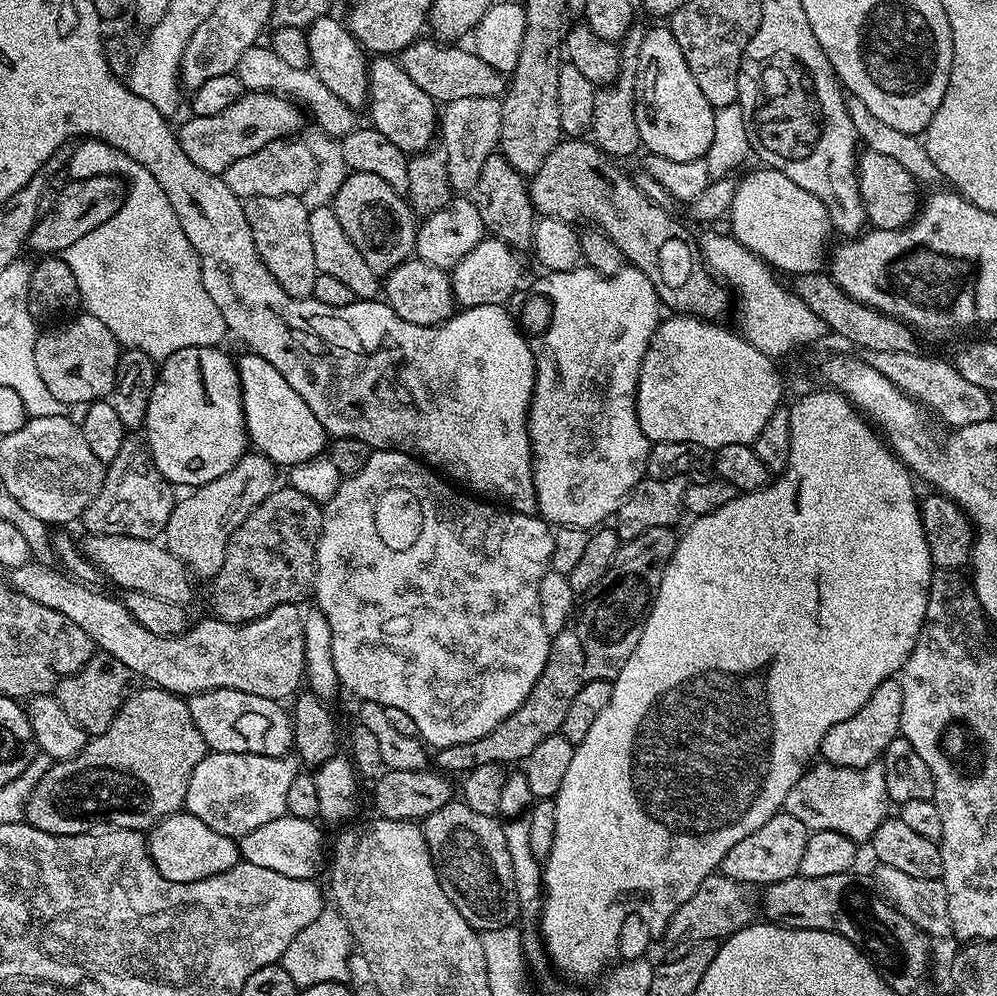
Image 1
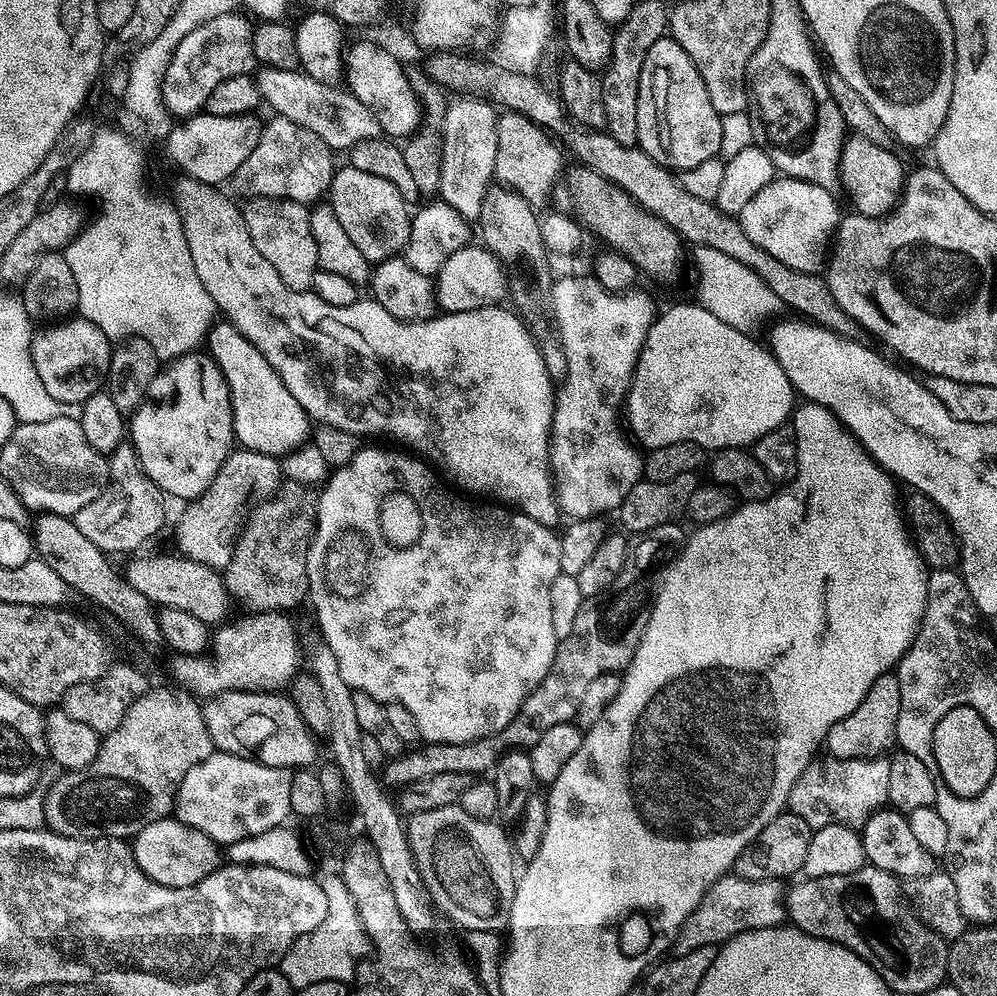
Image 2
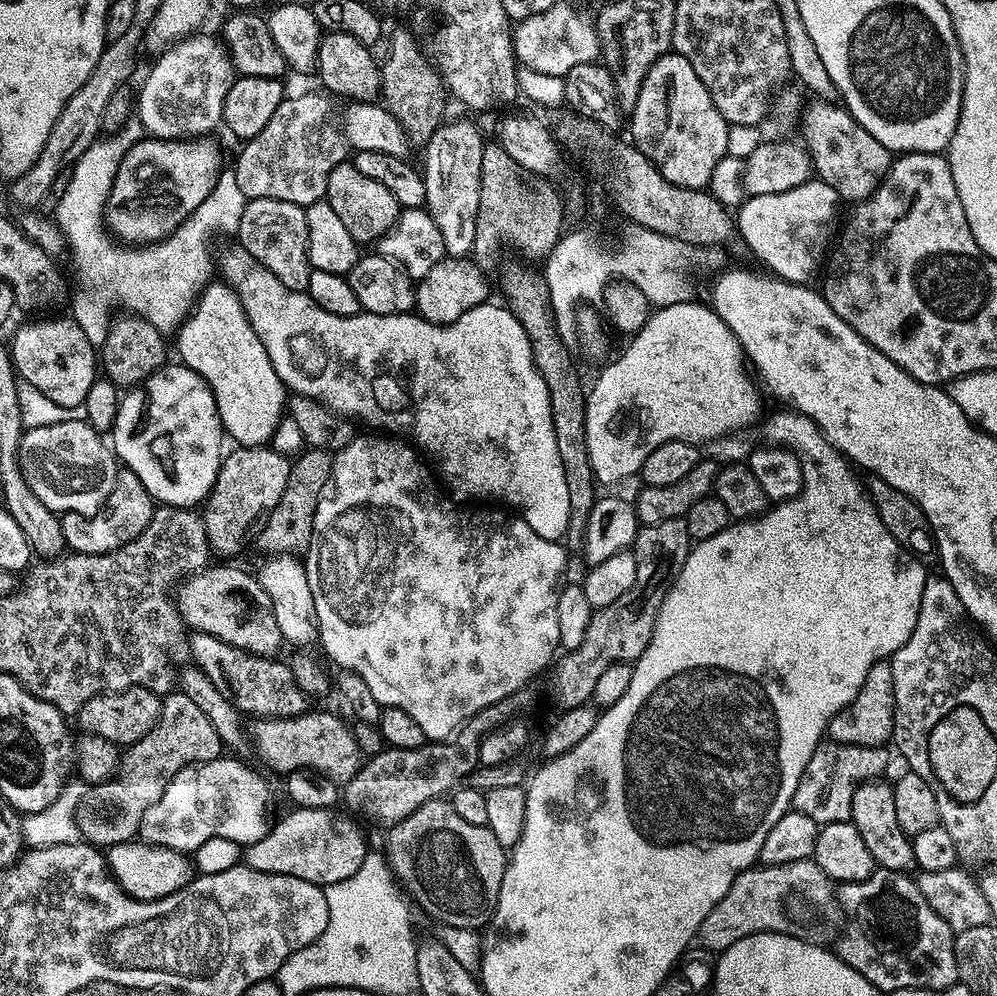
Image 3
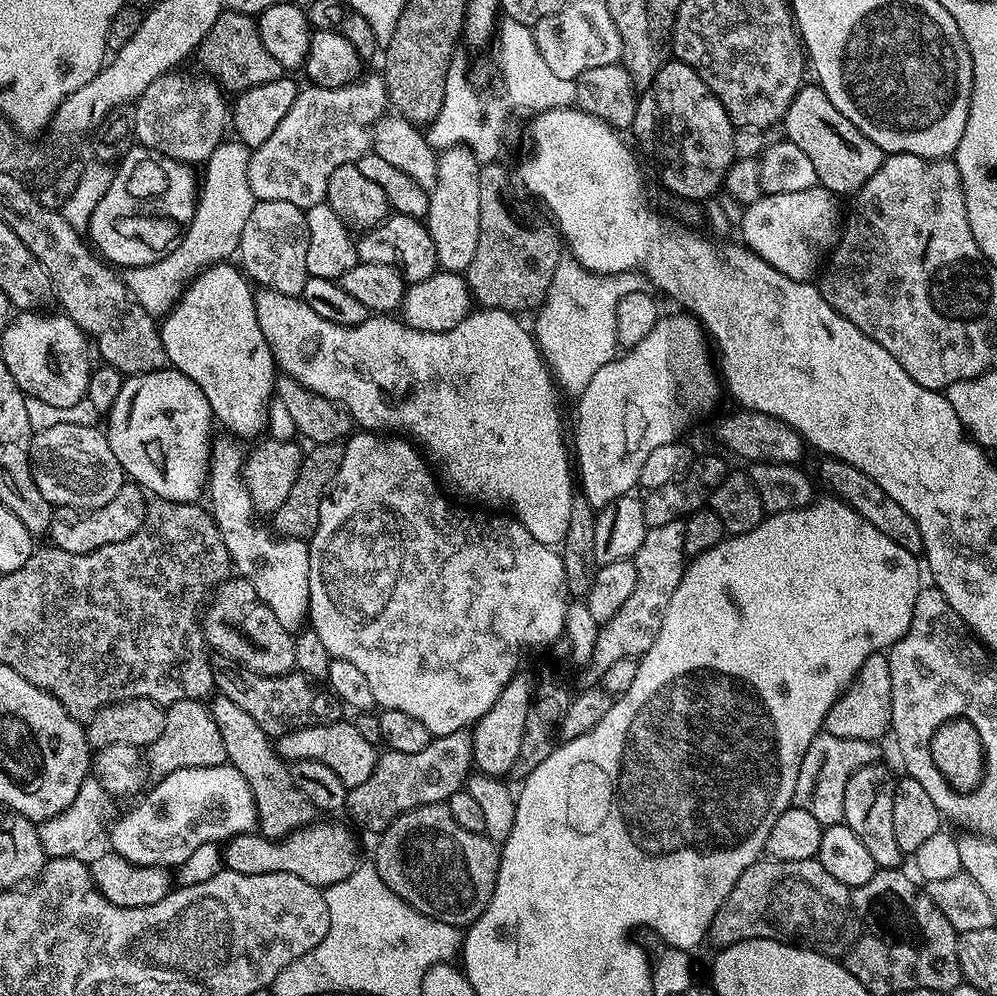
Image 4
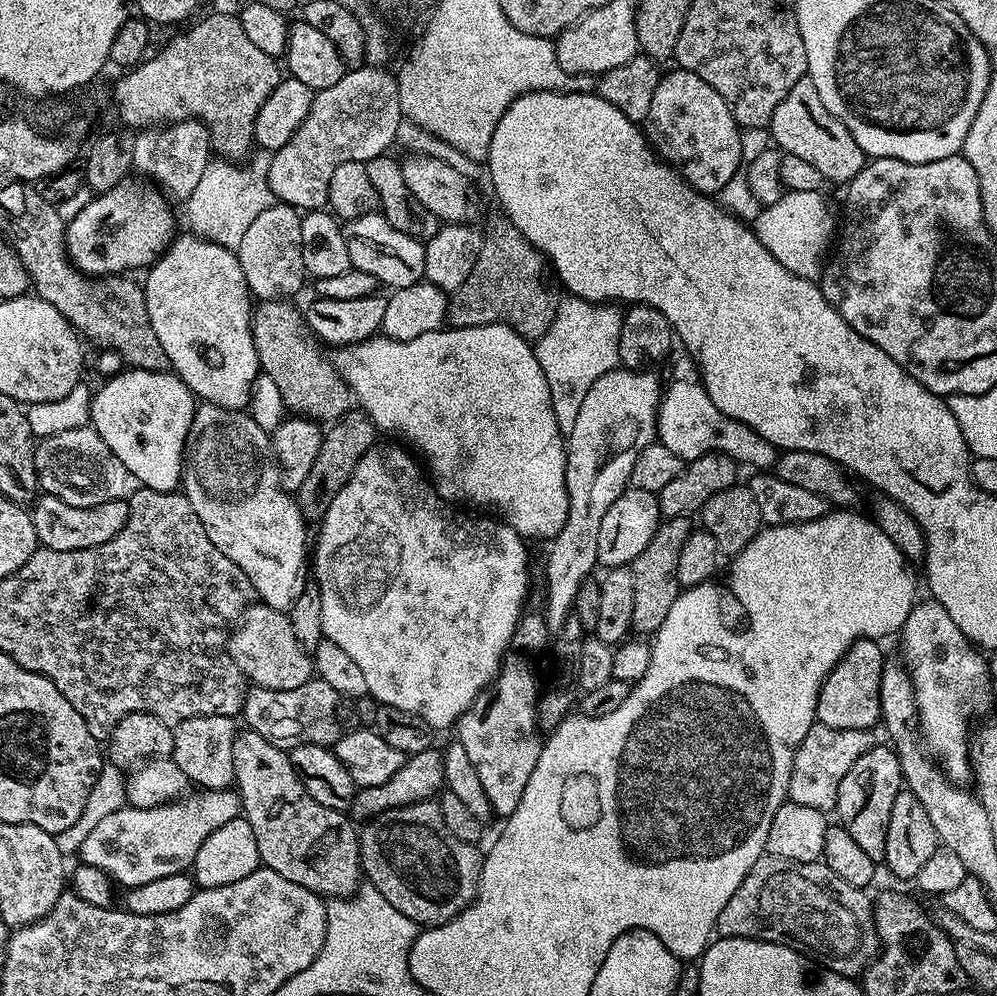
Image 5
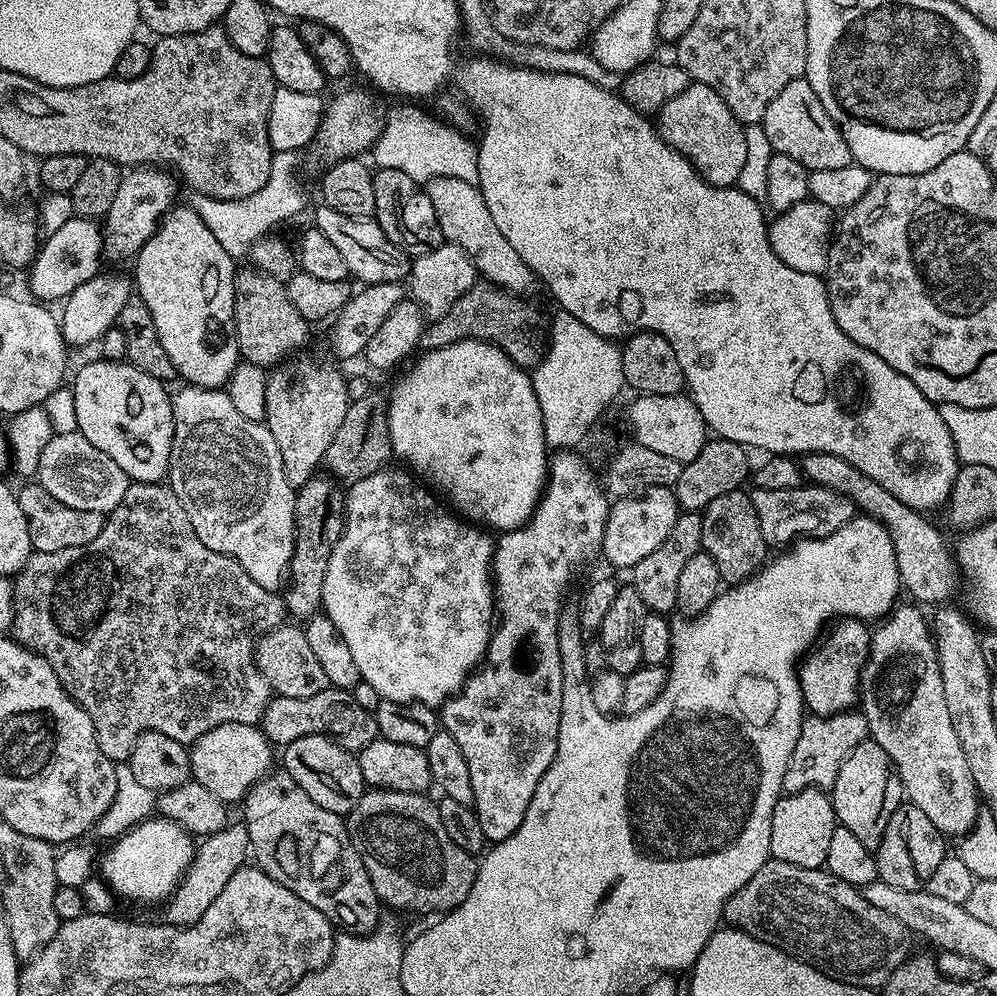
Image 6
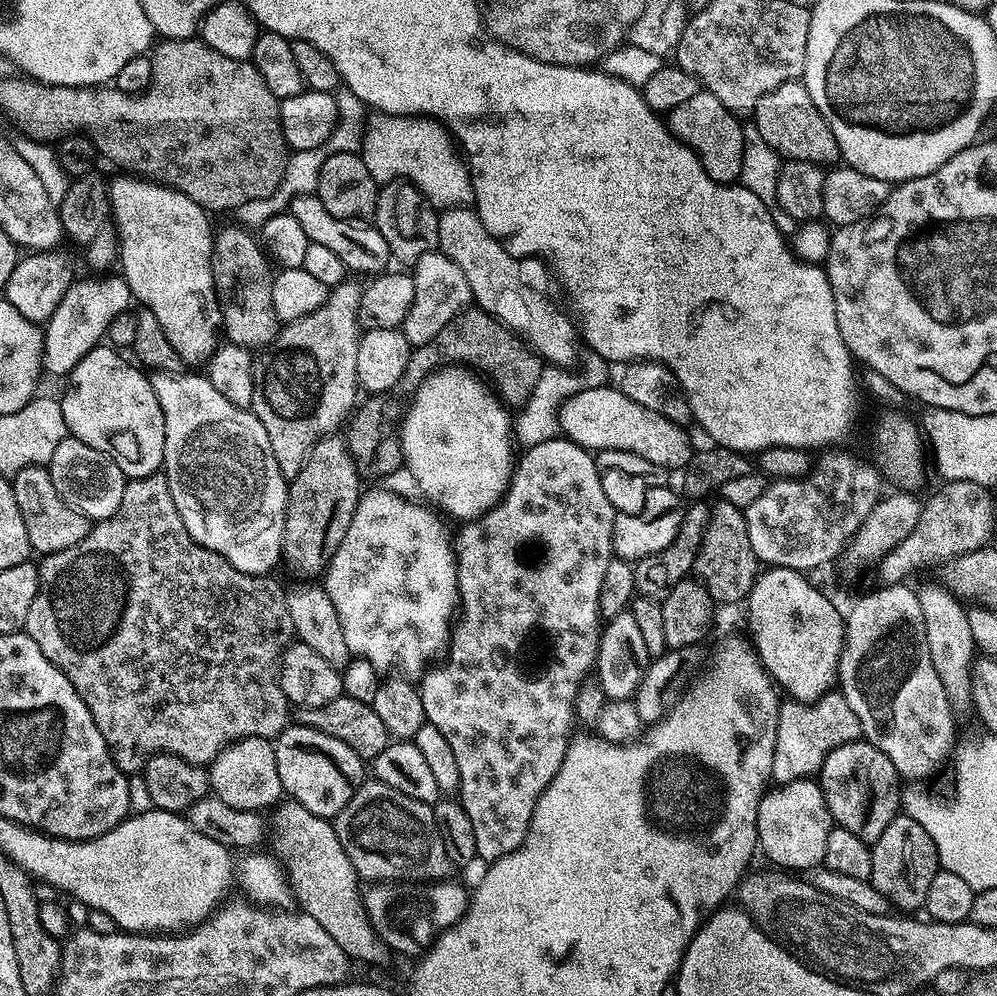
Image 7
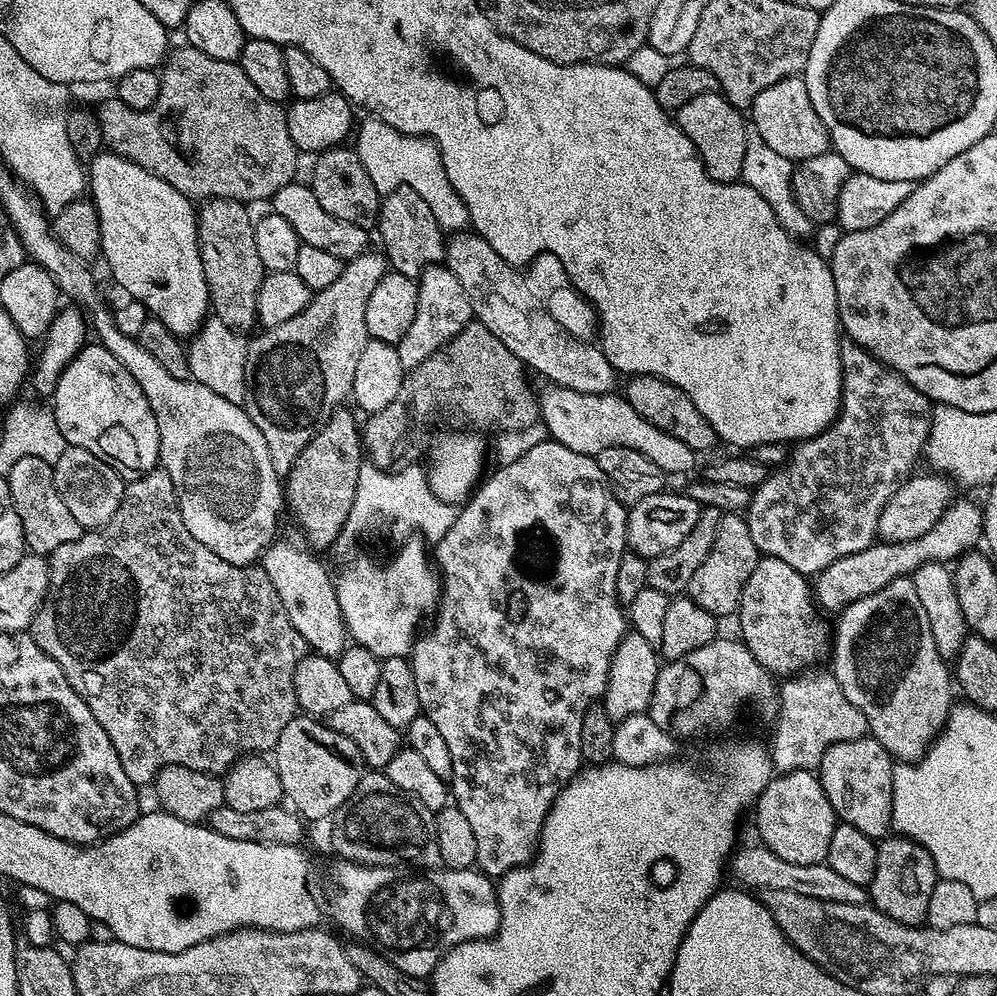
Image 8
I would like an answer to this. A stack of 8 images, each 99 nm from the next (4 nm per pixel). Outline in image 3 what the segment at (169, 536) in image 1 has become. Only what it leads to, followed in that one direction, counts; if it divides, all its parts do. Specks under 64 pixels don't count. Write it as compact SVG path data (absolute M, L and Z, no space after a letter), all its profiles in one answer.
M270 446L233 449L221 459L212 491L202 504L209 549L220 556L236 556L243 550L252 523L278 506L292 469L289 457L278 454Z

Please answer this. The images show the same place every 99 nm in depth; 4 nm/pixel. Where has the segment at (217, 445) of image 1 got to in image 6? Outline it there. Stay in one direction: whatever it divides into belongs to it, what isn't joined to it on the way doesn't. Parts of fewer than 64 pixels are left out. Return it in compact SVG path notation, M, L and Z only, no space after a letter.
M96 358L93 364L84 364L76 372L76 381L70 384L78 413L76 431L82 433L86 442L94 442L102 454L110 454L132 482L163 481L168 474L170 450L174 438L174 410L172 396L167 392L165 381L150 378L133 364L118 360Z

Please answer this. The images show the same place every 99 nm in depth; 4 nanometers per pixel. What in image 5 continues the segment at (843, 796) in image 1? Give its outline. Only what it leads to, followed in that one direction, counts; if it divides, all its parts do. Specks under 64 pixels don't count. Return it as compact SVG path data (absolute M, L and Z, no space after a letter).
M813 724L794 754L787 799L798 806L814 806L814 810L831 813L838 802L838 786L842 786L842 778L846 778L850 766L854 766L866 750L877 747L876 734L871 728L834 730L834 726Z

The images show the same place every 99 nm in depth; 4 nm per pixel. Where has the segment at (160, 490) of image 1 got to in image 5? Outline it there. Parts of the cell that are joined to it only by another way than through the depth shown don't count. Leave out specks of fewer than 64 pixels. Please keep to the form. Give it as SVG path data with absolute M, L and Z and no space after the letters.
M47 494L37 495L30 511L37 541L43 547L59 552L86 550L94 546L102 546L102 542L110 542L110 538L117 536L126 526L129 514L128 501L124 498L83 508L82 506L70 506L62 502L62 498Z

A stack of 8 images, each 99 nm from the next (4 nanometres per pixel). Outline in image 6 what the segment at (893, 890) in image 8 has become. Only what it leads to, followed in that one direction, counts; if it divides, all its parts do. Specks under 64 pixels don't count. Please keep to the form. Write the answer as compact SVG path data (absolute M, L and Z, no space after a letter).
M901 802L898 810L890 814L890 822L886 826L886 834L882 834L882 842L874 849L876 865L878 866L878 879L890 882L890 886L898 886L898 890L921 890L927 885L930 874L938 867L946 855L944 849L946 837L939 832L926 818L918 806Z

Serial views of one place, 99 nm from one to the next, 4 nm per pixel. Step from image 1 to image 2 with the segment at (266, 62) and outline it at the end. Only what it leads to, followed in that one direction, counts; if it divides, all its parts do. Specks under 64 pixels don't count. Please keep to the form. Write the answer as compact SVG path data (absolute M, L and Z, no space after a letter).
M267 66L259 69L260 73L255 73L254 79L260 88L260 98L265 105L269 104L273 108L276 116L282 116L298 123L300 126L320 135L326 146L333 150L351 150L358 142L375 140L381 135L378 118L358 98L354 98L351 92L336 84L323 84L314 78L310 78L299 70L282 70L281 68L270 68Z

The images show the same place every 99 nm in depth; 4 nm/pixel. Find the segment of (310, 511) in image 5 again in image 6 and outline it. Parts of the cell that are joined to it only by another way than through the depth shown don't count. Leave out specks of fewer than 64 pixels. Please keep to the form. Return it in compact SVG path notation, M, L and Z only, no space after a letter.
M372 392L369 396L358 397L357 400L355 397L346 410L346 418L342 418L342 426L338 426L338 434L334 434L330 442L330 450L326 450L323 467L337 481L351 486L385 467L392 459L388 396L385 393Z

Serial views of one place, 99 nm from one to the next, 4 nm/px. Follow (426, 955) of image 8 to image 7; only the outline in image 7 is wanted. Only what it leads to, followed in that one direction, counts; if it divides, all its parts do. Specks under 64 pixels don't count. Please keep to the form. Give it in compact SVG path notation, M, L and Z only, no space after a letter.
M376 882L369 887L372 888L369 892L367 889L364 906L370 922L393 953L405 952L415 957L421 950L427 949L441 932L454 927L464 916L468 909L469 893L464 893L460 884L448 883Z

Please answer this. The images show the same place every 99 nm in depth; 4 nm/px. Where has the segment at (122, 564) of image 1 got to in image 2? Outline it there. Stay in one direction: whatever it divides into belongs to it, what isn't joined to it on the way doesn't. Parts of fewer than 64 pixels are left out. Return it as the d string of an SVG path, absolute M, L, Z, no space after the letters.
M175 554L176 556L140 556L137 555L135 558L137 560L132 560L128 564L128 576L126 572L126 582L130 586L134 586L134 590L138 590L138 594L146 594L146 598L151 602L154 606L159 606L161 609L165 608L173 608L174 610L186 610L190 614L194 614L194 618L202 618L202 622L206 622L210 626L220 626L225 623L229 619L228 616L228 596L230 597L230 589L226 583L225 577L221 575L219 571L215 568L211 568L210 566L206 566L202 562L194 562L193 560L189 560L187 556L183 554Z

